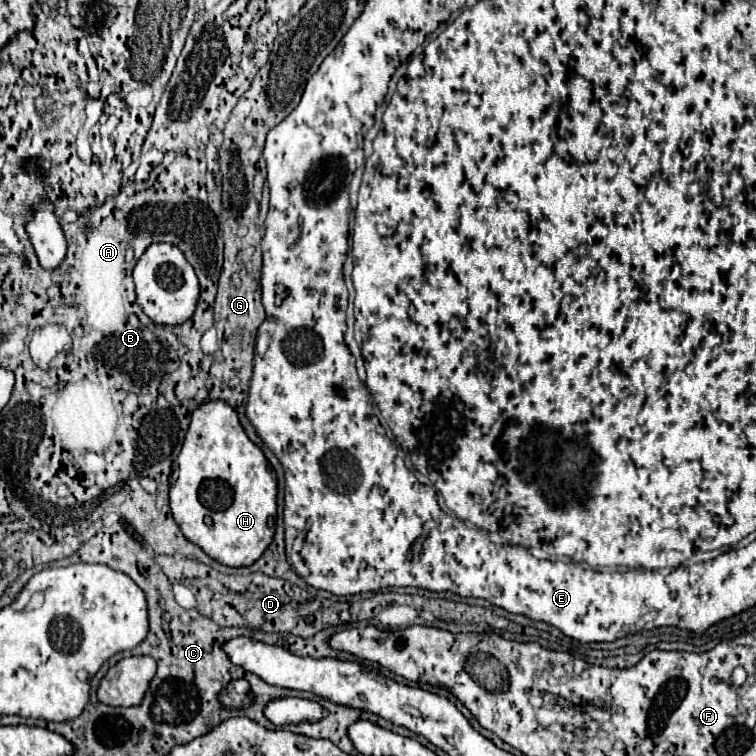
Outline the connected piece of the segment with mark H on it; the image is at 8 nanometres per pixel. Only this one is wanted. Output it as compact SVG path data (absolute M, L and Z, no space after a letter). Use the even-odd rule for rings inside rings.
M223 400L203 402L191 418L181 454L175 460L175 470L171 474L169 506L175 522L179 524L183 536L197 544L203 552L225 566L251 566L273 542L275 530L267 524L269 516L277 512L277 474L267 462L261 448L257 448L239 424L237 412ZM205 516L213 518L213 526L205 524Z

